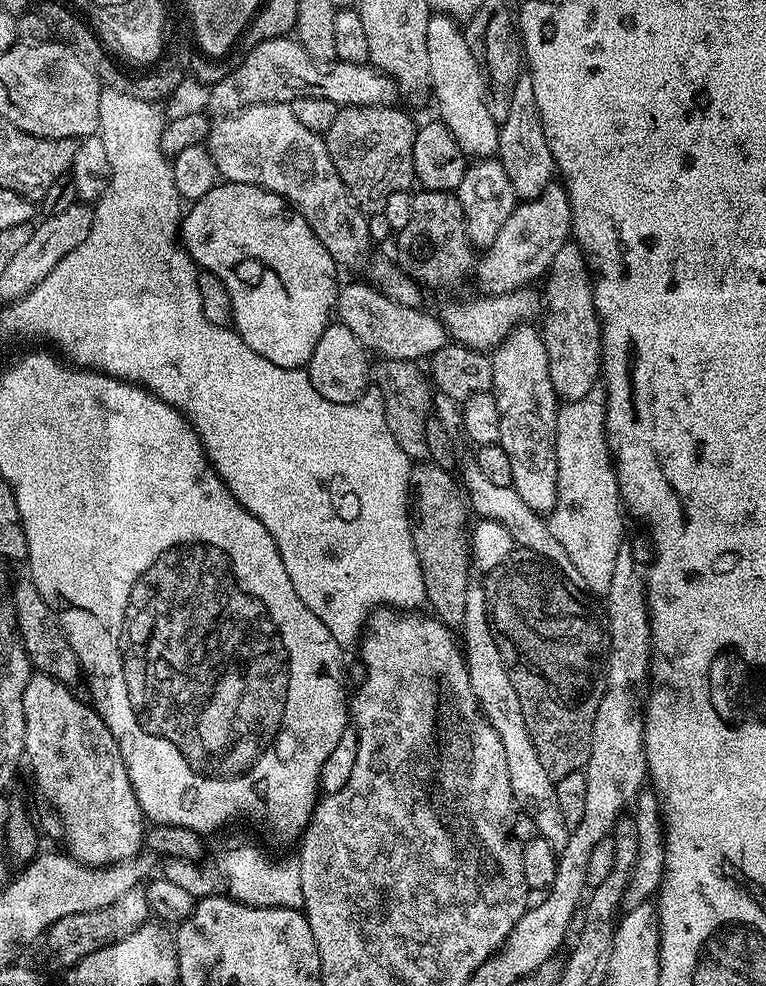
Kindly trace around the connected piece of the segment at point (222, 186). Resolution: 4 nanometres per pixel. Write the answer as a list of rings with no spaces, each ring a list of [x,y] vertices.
[[[218,182],[192,208],[183,213],[178,233],[179,243],[197,266],[213,272],[226,286],[232,299],[232,324],[242,342],[262,354],[274,366],[303,369],[311,361],[322,332],[334,316],[336,307],[336,272],[334,258],[310,230],[306,218],[288,201],[265,188],[249,184]]]

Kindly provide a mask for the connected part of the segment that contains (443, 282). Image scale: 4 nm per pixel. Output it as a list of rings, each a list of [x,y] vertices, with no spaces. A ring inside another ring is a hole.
[[[417,191],[412,197],[410,222],[406,222],[395,239],[395,263],[425,289],[452,288],[467,272],[469,275],[473,271],[474,245],[466,234],[462,206],[453,193]]]

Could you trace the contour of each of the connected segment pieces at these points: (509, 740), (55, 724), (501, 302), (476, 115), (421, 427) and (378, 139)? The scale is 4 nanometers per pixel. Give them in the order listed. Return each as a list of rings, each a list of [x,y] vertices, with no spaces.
[[[469,579],[465,607],[462,651],[464,660],[468,663],[470,686],[476,704],[480,707],[480,715],[498,734],[506,750],[506,771],[510,773],[510,790],[515,807],[534,821],[537,836],[546,838],[550,846],[559,850],[566,846],[570,830],[566,826],[566,818],[562,818],[562,810],[558,807],[556,781],[550,774],[546,774],[546,766],[542,766],[538,750],[534,750],[534,742],[530,742],[530,730],[526,730],[526,718],[522,718],[522,702],[518,698],[518,690],[514,690],[514,682],[510,682],[508,668],[504,665],[498,642],[492,633],[492,624],[488,620],[488,603],[481,579]]]
[[[34,674],[26,682],[22,710],[26,764],[28,760],[37,790],[52,803],[64,827],[72,859],[102,867],[141,855],[146,817],[138,806],[118,742],[96,709],[62,682]]]
[[[525,286],[513,292],[504,292],[501,296],[488,296],[484,300],[456,300],[438,312],[444,322],[444,329],[455,343],[463,344],[465,348],[472,348],[475,352],[487,353],[497,348],[499,344],[519,324],[532,322],[541,315],[542,296],[535,287]]]
[[[433,13],[427,22],[430,89],[438,102],[438,118],[447,126],[467,159],[491,159],[500,141],[499,123],[491,117],[484,100],[484,73],[479,59],[462,34],[459,23],[443,13]]]
[[[377,359],[374,364],[374,388],[384,403],[386,426],[398,446],[407,454],[409,461],[420,462],[427,457],[426,424],[433,415],[434,389],[419,363],[411,360]]]
[[[344,106],[338,118],[330,125],[330,130],[323,133],[324,144],[328,148],[330,158],[334,162],[334,170],[346,182],[350,194],[356,203],[365,210],[375,206],[383,206],[390,194],[411,189],[414,184],[414,138],[416,137],[417,121],[412,121],[400,106]]]

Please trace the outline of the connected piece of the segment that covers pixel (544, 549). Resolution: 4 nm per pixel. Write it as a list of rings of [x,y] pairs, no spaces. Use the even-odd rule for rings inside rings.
[[[468,458],[468,461],[464,464],[462,462],[460,470],[461,468],[460,482],[465,492],[467,503],[471,511],[473,508],[476,512],[475,515],[479,519],[501,522],[502,526],[506,527],[506,530],[509,530],[517,547],[524,548],[528,552],[536,553],[544,560],[550,561],[572,585],[578,589],[584,588],[585,579],[575,569],[574,562],[570,559],[570,554],[567,554],[562,544],[558,542],[558,538],[555,538],[547,521],[541,516],[541,513],[532,510],[530,506],[527,506],[526,502],[522,501],[516,488],[512,486],[491,485],[487,481],[487,477],[483,475],[482,470],[478,468],[478,464],[474,458]]]

